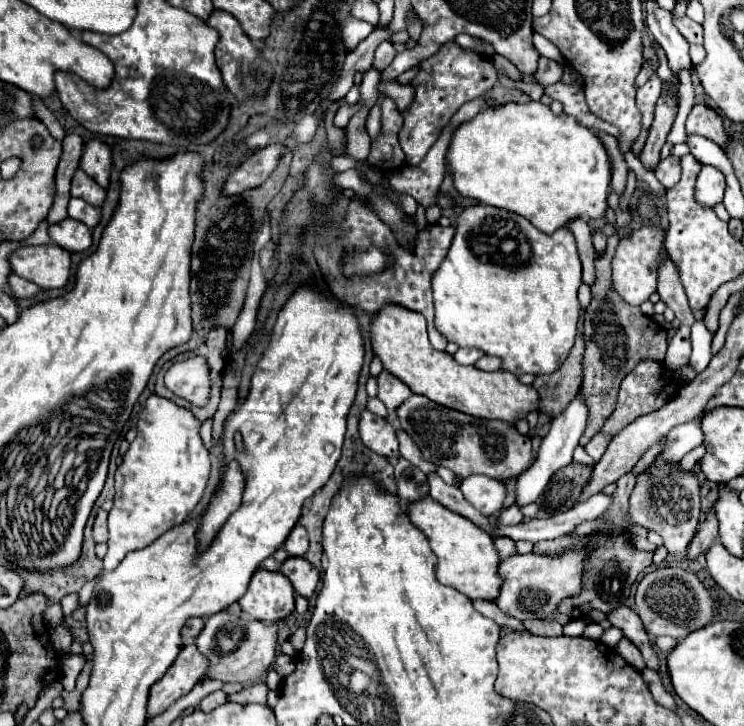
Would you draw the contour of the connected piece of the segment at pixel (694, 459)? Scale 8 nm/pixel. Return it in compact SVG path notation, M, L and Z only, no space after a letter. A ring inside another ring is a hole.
M701 445L696 447L682 458L682 460L678 463L678 466L680 466L682 470L690 471L695 466L695 464L705 455L705 453L705 446Z

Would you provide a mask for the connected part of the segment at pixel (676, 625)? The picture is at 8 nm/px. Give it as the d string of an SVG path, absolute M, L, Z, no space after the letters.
M658 568L648 572L638 584L636 614L642 618L646 632L654 636L672 636L676 640L688 636L690 632L704 628L716 614L716 602L708 588L696 578L696 574L682 568Z

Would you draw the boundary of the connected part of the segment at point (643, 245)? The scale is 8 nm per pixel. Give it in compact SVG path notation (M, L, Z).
M646 226L632 230L630 238L620 240L616 256L612 260L612 284L614 290L632 306L640 306L656 292L658 286L658 266L662 262L662 242L664 230L660 226Z

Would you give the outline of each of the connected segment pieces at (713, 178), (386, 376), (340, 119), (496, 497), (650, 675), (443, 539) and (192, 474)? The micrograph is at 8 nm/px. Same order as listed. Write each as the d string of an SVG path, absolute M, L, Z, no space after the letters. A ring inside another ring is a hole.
M702 166L696 186L694 186L696 202L700 202L702 206L708 206L708 208L714 208L716 204L722 202L724 190L726 190L724 174L720 170L716 170L714 166Z
M382 370L376 376L376 380L378 380L378 398L384 402L384 406L388 408L390 414L394 414L396 408L412 394L404 382L400 382L394 374L390 374L386 370Z
M342 102L340 110L338 110L334 116L334 126L337 126L340 129L345 129L352 114L354 114L356 110L360 110L360 104L356 104L356 106L348 106L346 102Z
M468 476L462 480L460 490L464 498L482 514L492 516L500 510L504 502L504 486L498 480L492 480L488 476Z
M646 668L646 670L642 670L642 676L644 676L644 680L646 680L646 684L648 684L648 688L650 688L654 700L656 700L660 706L664 706L664 708L672 708L672 710L678 708L676 702L674 702L674 698L666 692L666 688L664 688L660 676L658 676L654 670Z
M430 496L414 502L408 514L410 522L426 534L430 548L438 558L438 568L436 568L438 582L456 588L458 592L466 594L470 600L494 602L498 598L502 586L502 578L498 576L500 556L494 546L494 540L484 530L474 526L464 516L450 512L442 504L436 504Z
M152 394L138 416L138 436L116 472L116 496L108 516L110 536L104 570L114 570L128 552L152 544L166 530L182 524L200 502L208 476L210 454L200 438L200 422L196 422L190 410Z

